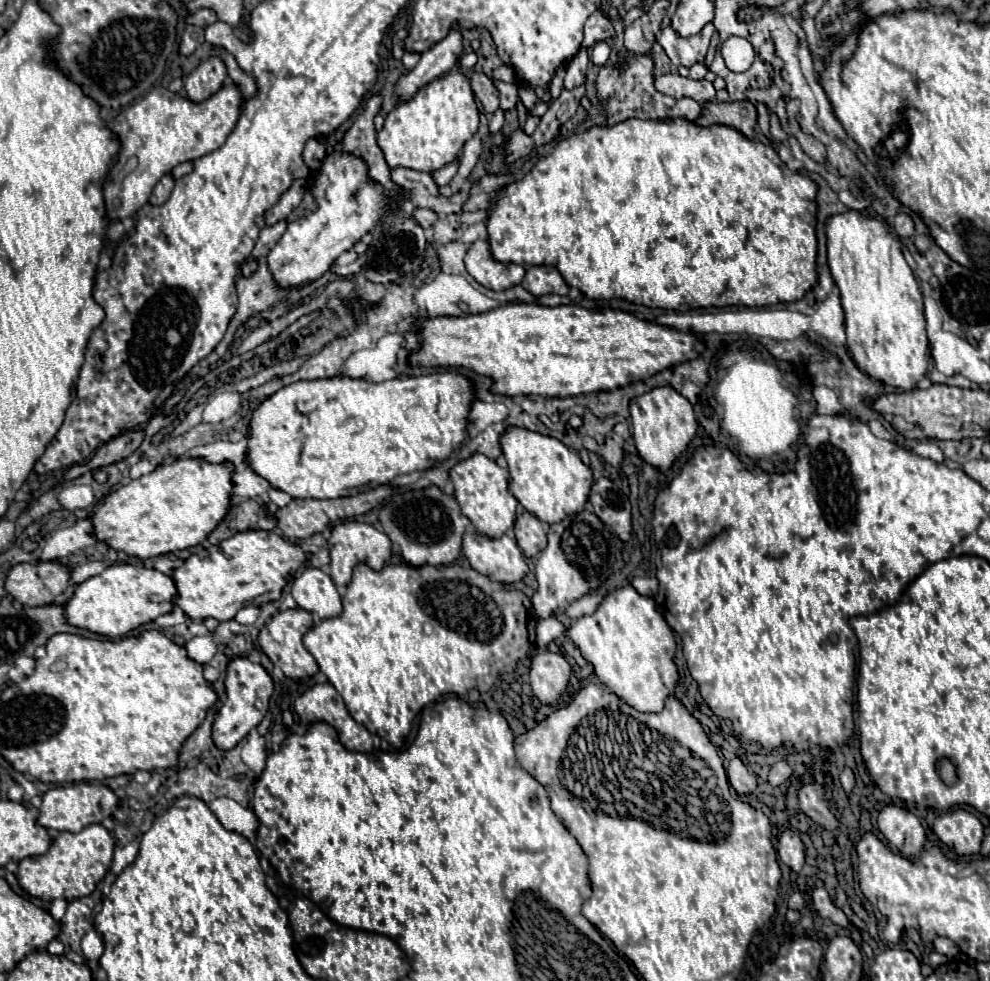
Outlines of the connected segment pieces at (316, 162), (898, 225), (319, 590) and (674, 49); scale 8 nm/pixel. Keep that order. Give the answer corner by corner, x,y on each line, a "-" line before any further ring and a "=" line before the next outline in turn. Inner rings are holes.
309,139
303,149
303,159
309,165
309,169
319,169
325,159
325,147
317,139
=
897,213
893,219
893,227
895,227
895,233
899,233
899,237
903,237
903,239
911,237
915,233
915,223
907,213
=
307,567
291,585
291,595
297,601
297,605
305,611
315,613
319,619
331,619
337,617
341,613
341,595
337,593
331,577
327,573
323,573
317,567
=
707,23
697,35
691,37
679,37
671,25
663,27
657,41
665,49
667,57
673,61
673,65
685,65
691,67
693,63
699,63
705,59
709,49
709,39
713,35
713,23

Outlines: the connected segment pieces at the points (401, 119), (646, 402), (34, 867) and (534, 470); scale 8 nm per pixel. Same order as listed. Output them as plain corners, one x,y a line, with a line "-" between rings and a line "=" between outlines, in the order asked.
447,73
423,89
409,101
397,103
385,117
377,143
389,167
407,167
415,171
437,171
457,157
465,141
473,137
479,125
479,109
469,79
463,73
=
663,385
631,399
629,409
633,421
633,441
639,455
653,467
669,469
679,457
679,453
683,453
695,437
697,421
691,403
679,391
671,389
669,385
=
87,825
79,833
61,831
53,839
47,853
37,857
25,857
23,861
19,861
17,881
21,889
25,889
31,897
43,901
53,901
53,899
73,901
93,893
95,885
103,879
103,875
111,865
113,849
115,849
115,841
111,833
101,825
=
507,427
499,441
507,459
509,491
529,513
551,525
559,523
565,515
583,511
593,485
593,475
589,465
585,465
575,451
555,437
523,427

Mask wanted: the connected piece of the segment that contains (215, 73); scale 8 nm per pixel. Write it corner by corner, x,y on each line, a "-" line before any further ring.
209,57
201,61
185,77
185,93
191,101
203,101
223,87
227,77
227,67
221,57

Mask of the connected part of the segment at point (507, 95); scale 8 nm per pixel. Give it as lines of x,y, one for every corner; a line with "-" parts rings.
493,79
493,85
497,87
499,91
499,101
501,101
501,109
507,111
511,107
515,107
515,103
519,101
519,95
517,95
517,87
511,85
511,83
503,83
503,81
497,81

